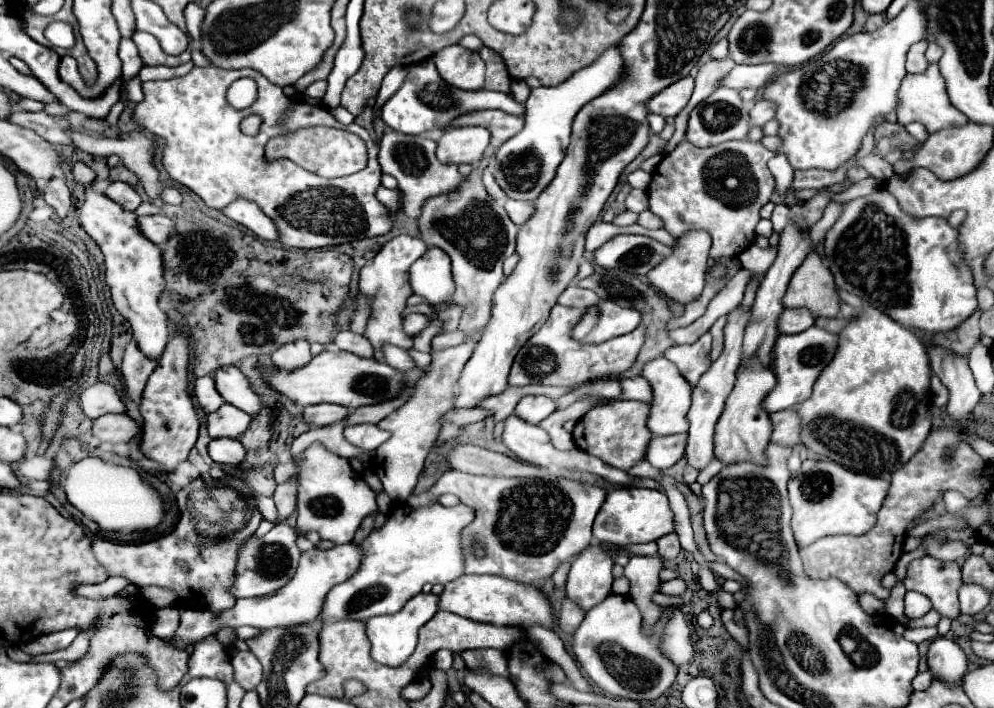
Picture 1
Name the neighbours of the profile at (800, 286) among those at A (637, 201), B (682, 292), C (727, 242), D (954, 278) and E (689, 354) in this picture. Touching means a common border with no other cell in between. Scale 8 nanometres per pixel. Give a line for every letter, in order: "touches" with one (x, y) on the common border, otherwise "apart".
A: apart
B: apart
C: apart
D: touches (829, 271)
E: apart

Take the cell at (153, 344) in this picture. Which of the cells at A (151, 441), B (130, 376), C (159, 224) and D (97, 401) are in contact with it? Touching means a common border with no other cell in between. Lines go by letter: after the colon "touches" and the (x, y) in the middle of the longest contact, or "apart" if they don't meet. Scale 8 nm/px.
A: touches (165, 348)
B: touches (142, 353)
C: touches (144, 236)
D: apart

